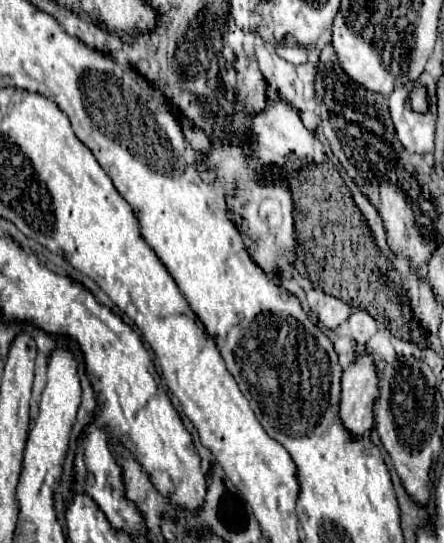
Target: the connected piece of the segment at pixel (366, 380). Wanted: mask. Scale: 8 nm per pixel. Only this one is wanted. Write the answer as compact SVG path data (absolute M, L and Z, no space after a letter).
M356 353L342 375L340 417L344 427L362 437L374 425L374 403L380 395L380 377L370 353Z

